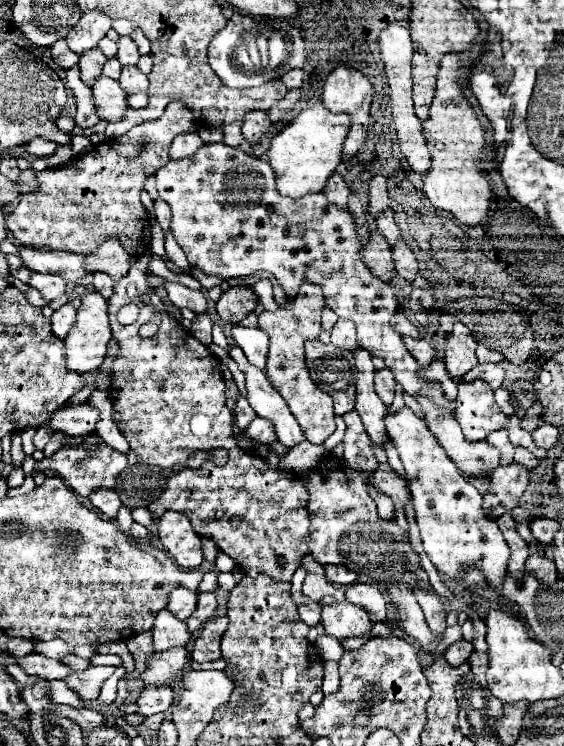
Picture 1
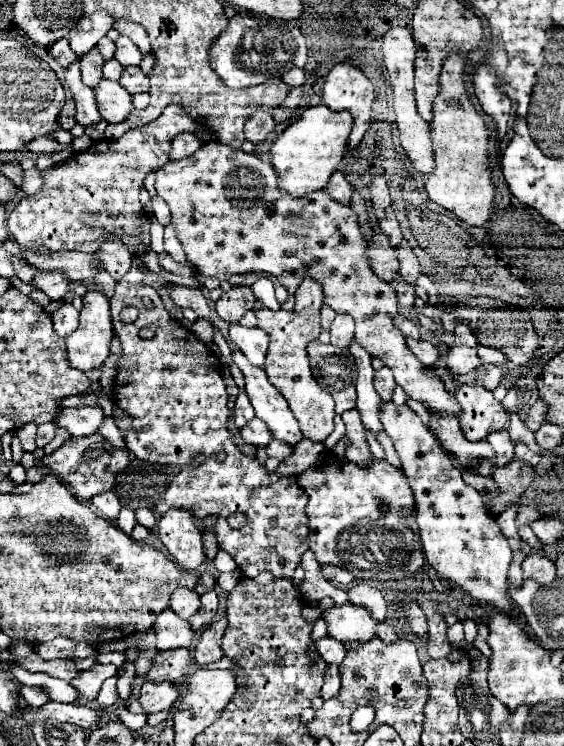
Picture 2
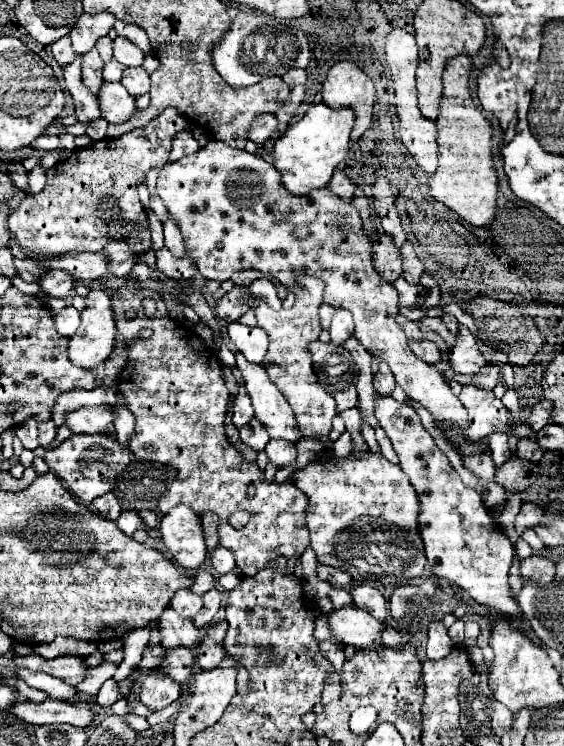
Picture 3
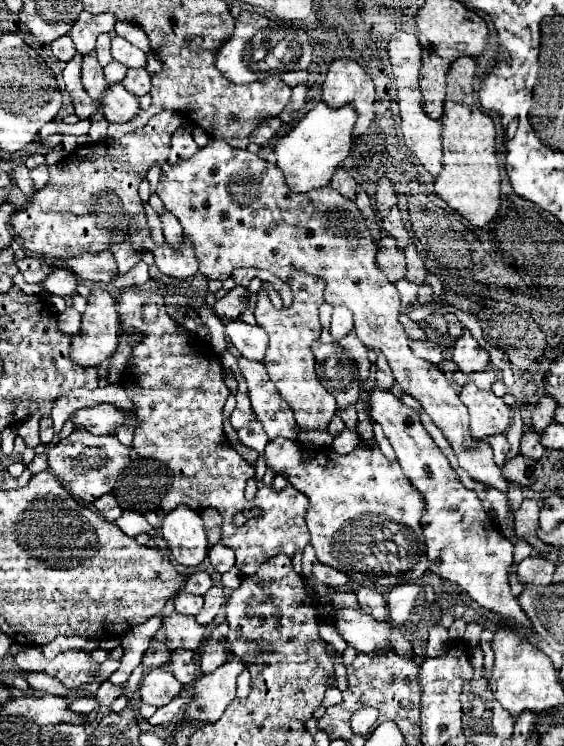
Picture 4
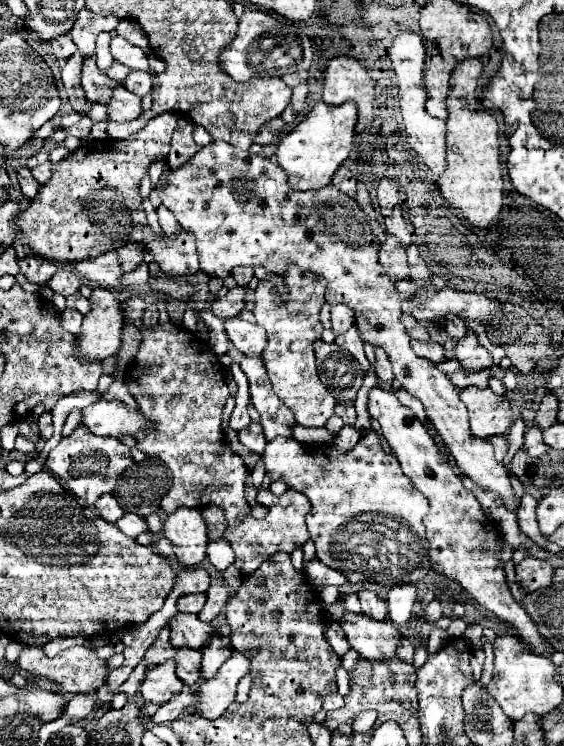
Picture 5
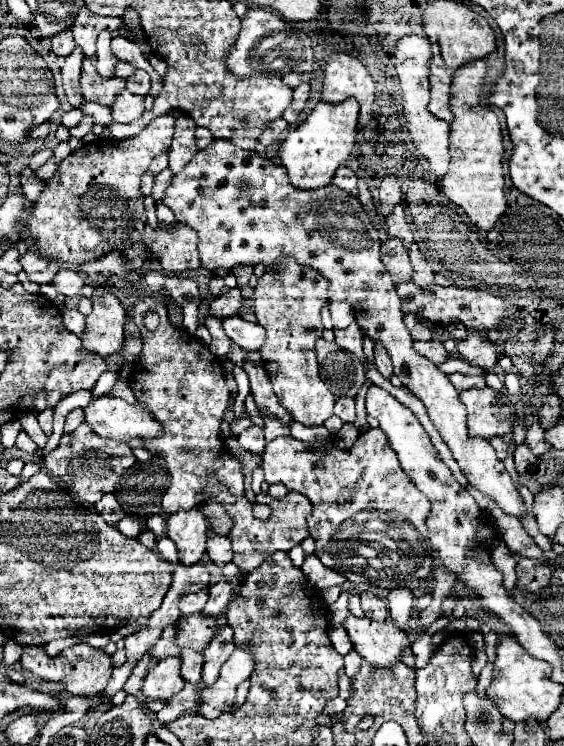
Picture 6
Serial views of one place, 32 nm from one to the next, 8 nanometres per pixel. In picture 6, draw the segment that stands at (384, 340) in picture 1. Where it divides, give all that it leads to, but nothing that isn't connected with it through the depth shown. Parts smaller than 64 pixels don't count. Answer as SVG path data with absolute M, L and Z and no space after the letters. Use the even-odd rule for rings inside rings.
M214 140L204 150L200 150L178 174L172 176L170 186L164 192L162 202L174 212L176 220L198 234L198 254L200 262L206 270L210 270L214 276L228 276L230 270L238 264L256 266L264 264L268 270L276 268L278 262L284 256L292 256L302 268L310 268L320 272L328 282L328 300L344 300L348 302L356 312L356 322L364 336L368 336L374 342L382 342L386 348L394 374L400 378L402 386L408 388L416 398L422 400L422 404L428 410L428 416L436 430L440 432L442 440L452 450L452 456L456 458L462 474L468 478L468 482L480 490L482 494L490 496L504 512L522 516L524 502L520 492L514 488L508 470L504 464L496 458L494 448L488 440L472 438L468 436L466 426L466 406L458 398L458 390L452 386L446 374L442 374L434 362L426 360L424 356L418 356L412 348L410 332L406 330L402 318L402 300L396 294L396 286L386 272L382 260L380 260L380 238L374 226L370 224L368 214L364 212L358 198L342 192L340 188L334 188L334 184L328 184L320 190L298 190L290 184L286 170L280 164L274 164L270 158L258 156L250 150L238 150L228 140Z

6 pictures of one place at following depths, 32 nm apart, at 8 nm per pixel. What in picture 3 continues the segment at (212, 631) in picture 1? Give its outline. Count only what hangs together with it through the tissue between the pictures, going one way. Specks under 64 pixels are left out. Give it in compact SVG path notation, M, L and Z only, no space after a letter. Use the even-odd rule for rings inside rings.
M222 620L222 622L210 626L208 632L198 642L194 654L196 654L196 660L198 660L200 668L210 670L210 668L214 668L226 656L226 652L222 648L222 638L226 634L226 628L228 628L228 622Z

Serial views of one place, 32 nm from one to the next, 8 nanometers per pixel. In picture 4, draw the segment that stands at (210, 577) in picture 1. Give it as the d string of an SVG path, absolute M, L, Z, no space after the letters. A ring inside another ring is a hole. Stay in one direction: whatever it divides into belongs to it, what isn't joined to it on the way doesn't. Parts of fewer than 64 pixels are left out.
M196 572L196 574L190 574L186 576L186 586L182 590L188 590L192 594L204 594L212 588L212 578L208 572Z

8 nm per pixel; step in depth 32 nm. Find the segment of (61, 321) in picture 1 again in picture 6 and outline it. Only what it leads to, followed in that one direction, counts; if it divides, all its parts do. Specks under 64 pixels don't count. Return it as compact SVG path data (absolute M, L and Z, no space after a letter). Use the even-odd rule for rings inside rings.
M78 310L62 312L62 324L68 332L72 332L76 336L82 336L82 332L84 332L84 316Z

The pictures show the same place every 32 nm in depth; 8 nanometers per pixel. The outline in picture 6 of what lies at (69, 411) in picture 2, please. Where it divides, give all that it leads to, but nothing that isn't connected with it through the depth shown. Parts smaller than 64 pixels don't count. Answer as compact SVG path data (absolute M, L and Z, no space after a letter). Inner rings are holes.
M98 396L90 406L84 408L84 420L98 436L120 442L142 436L158 436L158 424L146 416L142 404L136 402L132 406L122 398Z

